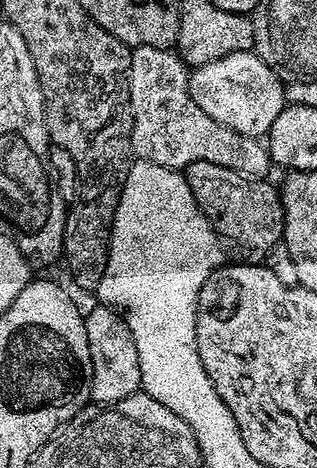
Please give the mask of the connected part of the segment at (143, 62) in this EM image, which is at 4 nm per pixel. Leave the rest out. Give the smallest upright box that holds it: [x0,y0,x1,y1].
[128,46,270,182]

